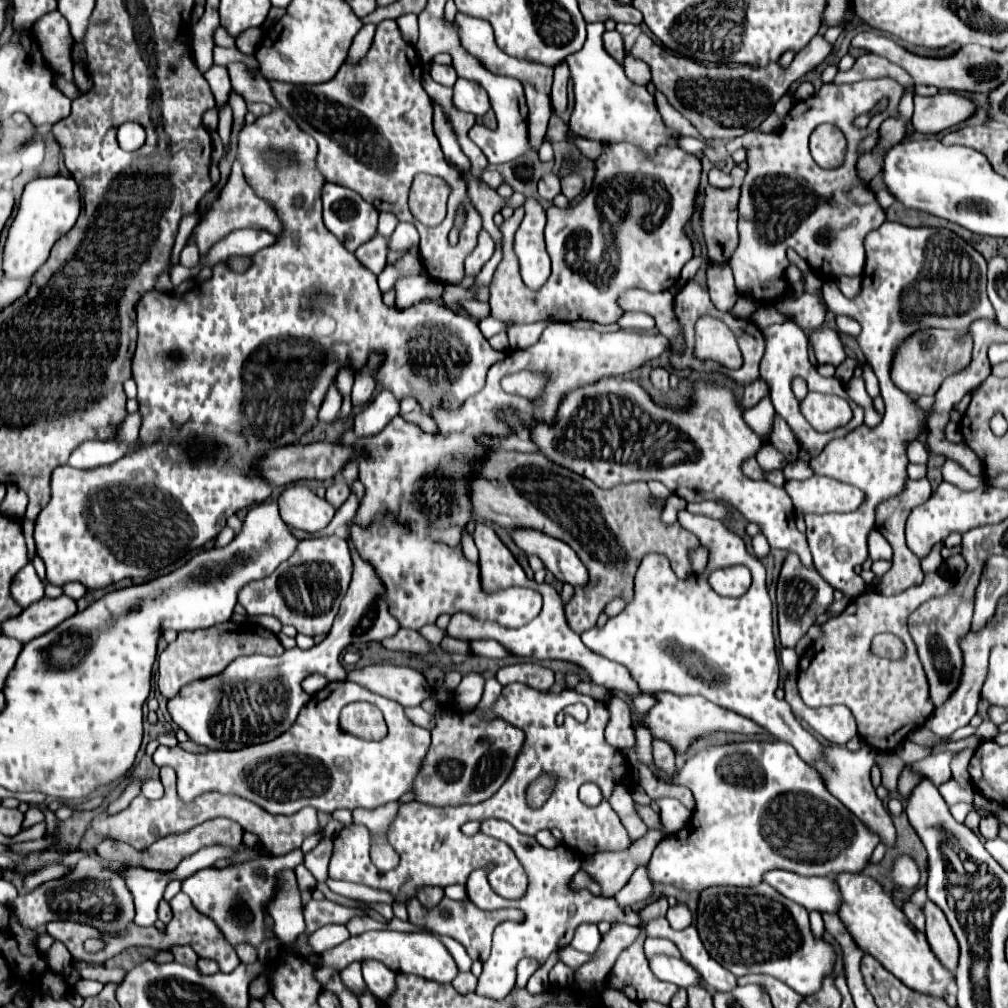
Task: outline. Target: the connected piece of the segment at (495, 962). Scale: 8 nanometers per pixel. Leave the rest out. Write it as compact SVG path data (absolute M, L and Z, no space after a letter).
M483 820L481 832L505 842L517 856L519 862L525 862L525 872L529 878L527 892L519 900L507 900L493 892L484 869L473 871L467 880L466 890L475 906L481 910L499 910L499 908L519 908L525 914L523 922L503 922L497 926L493 934L493 952L489 960L485 960L483 972L477 982L477 990L481 996L489 996L493 1000L503 1000L515 984L515 966L521 958L535 958L539 964L547 960L551 952L557 952L571 944L573 932L583 922L601 922L601 920L621 920L637 926L637 914L631 908L619 908L613 898L593 896L589 890L573 890L569 886L571 876L581 868L581 856L571 852L565 844L557 844L555 848L541 846L535 838L519 834L511 824L503 820Z

